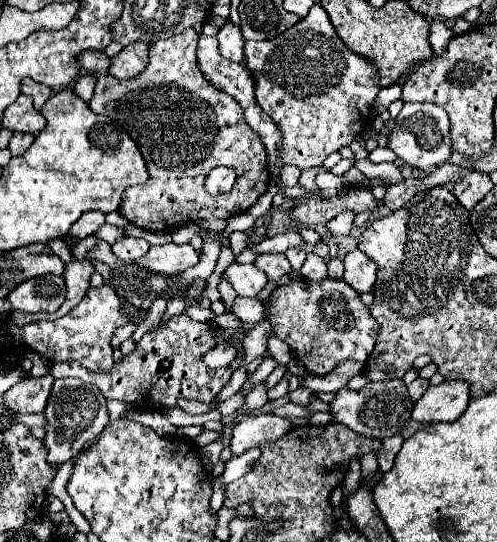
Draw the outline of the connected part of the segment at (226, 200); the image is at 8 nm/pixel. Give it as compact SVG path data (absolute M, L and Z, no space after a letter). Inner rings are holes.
M188 28L186 32L172 36L168 40L158 40L150 44L150 64L146 66L146 72L134 80L118 80L110 74L98 76L94 98L90 100L90 110L96 114L104 114L110 120L118 122L130 138L140 148L150 178L144 186L132 186L126 188L122 194L122 202L118 212L134 226L144 230L166 230L174 232L180 226L186 226L196 220L208 220L208 218L232 218L236 214L246 212L268 188L268 158L266 148L260 140L260 136L248 126L244 120L244 112L232 96L216 90L212 84L206 82L202 72L196 64L196 44L198 34L194 28ZM216 166L228 166L236 172L236 184L228 194L210 196L204 188L204 180L208 172ZM172 216L188 216L188 220L166 220Z

